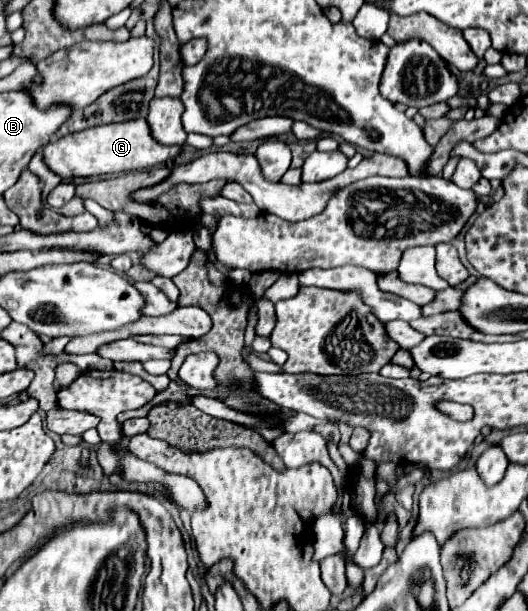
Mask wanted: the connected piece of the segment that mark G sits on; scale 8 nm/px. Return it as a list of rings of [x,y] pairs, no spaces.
[[[138,117],[132,121],[92,127],[92,129],[70,133],[62,139],[50,141],[44,147],[44,163],[62,179],[72,179],[72,177],[94,177],[94,175],[142,171],[142,169],[160,165],[168,159],[174,159],[180,153],[182,153],[180,145],[160,145],[152,137],[146,125],[146,119]]]

